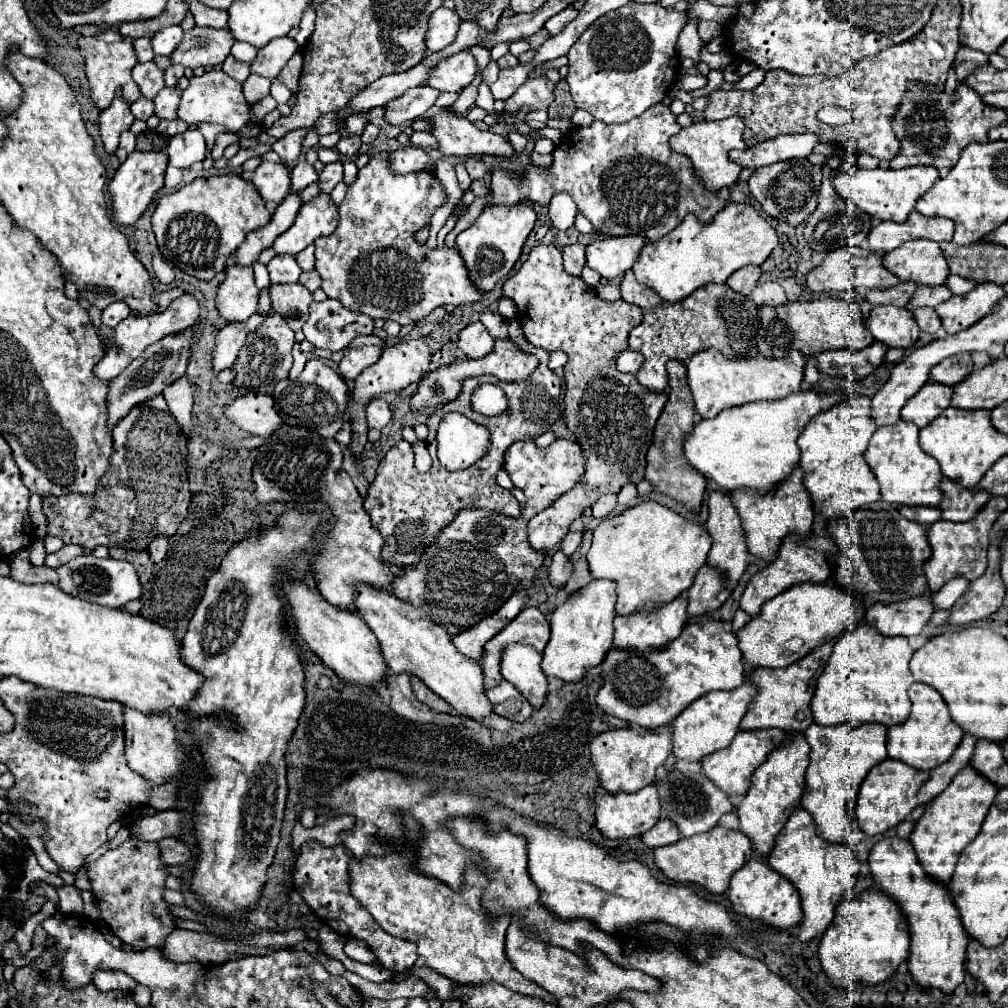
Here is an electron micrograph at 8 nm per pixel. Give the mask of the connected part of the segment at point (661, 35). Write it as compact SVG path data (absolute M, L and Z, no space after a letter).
M637 2L607 12L605 16L595 20L571 46L567 54L569 74L565 80L569 82L571 96L577 108L591 112L605 124L621 124L643 114L647 108L659 104L669 94L671 84L677 79L673 70L673 59L678 57L674 55L677 53L675 49L677 36L685 26L685 22L687 22L685 12L677 12L673 8L661 8L659 4L637 4Z

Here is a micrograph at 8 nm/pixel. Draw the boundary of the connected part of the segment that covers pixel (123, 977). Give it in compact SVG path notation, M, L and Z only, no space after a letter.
M95 972L93 976L93 984L99 986L101 992L109 992L109 990L123 990L123 992L133 992L137 982L131 980L131 976L127 976L125 972Z

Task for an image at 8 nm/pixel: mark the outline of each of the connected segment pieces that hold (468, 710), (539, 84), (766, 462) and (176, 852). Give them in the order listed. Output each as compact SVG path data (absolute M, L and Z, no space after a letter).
M371 586L357 588L355 606L371 632L377 636L387 666L393 674L413 674L421 678L439 698L449 702L461 718L481 720L495 714L485 696L481 664L459 654L441 624L435 624L425 612L407 606L393 594L379 592Z
M545 76L527 80L523 86L517 88L517 92L507 100L505 110L517 112L521 106L529 106L531 110L547 108L553 102L553 82Z
M797 392L773 402L749 402L735 408L725 408L713 420L699 420L683 438L685 458L703 476L713 478L723 490L753 488L767 492L783 482L797 466L801 450L797 436L805 424L823 408L831 408L845 398L845 392L815 394Z
M165 838L159 842L161 846L161 860L167 862L167 866L185 864L191 860L191 850L177 838Z

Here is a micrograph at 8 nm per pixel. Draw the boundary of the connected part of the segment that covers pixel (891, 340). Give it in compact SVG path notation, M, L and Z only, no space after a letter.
M875 306L865 324L873 338L889 348L909 348L919 338L919 328L907 308Z

